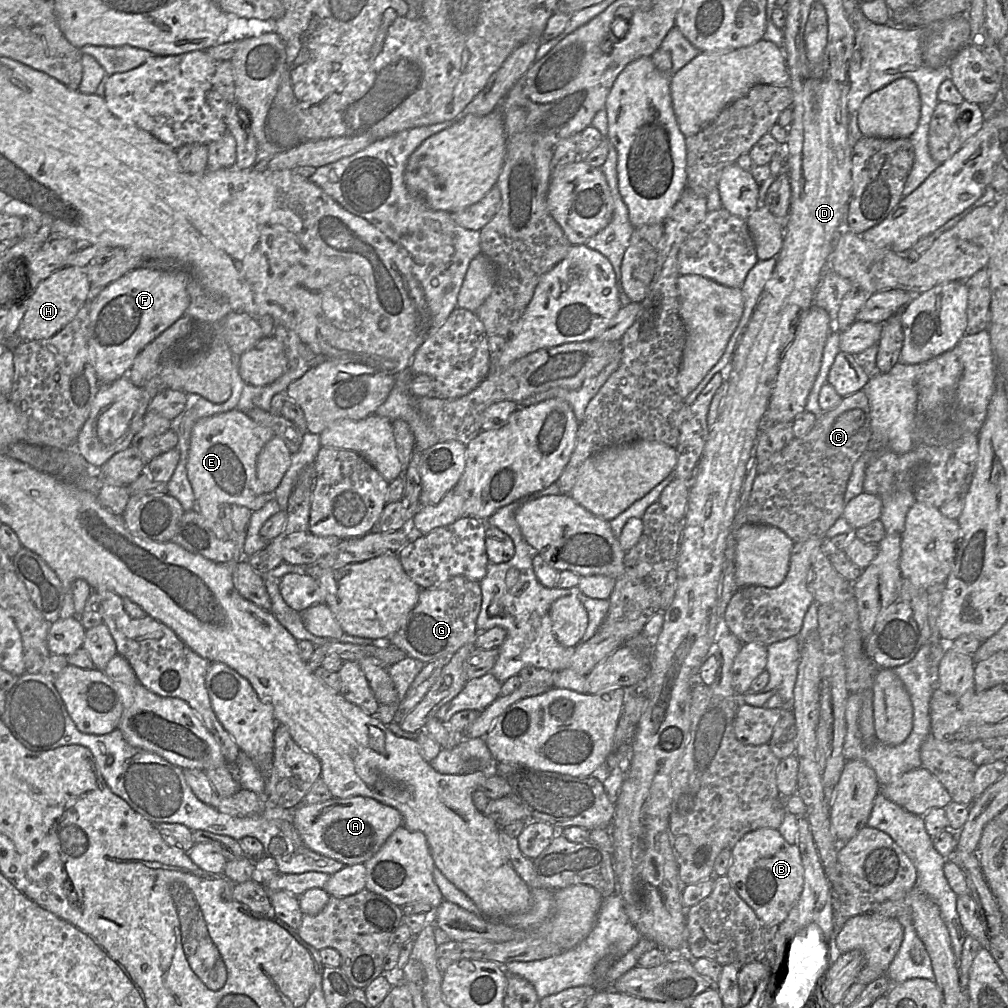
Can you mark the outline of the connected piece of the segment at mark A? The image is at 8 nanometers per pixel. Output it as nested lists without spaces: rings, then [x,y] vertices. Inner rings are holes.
[[[353,796],[315,804],[301,803],[293,810],[293,822],[308,848],[344,865],[354,865],[372,858],[390,835],[403,825],[403,816],[396,808],[373,798]]]

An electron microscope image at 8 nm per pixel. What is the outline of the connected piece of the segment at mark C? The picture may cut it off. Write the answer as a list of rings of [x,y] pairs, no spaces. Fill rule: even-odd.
[[[863,390],[842,398],[833,409],[822,412],[803,437],[794,437],[781,450],[757,464],[757,474],[746,502],[747,523],[767,524],[782,530],[794,543],[825,537],[828,529],[842,516],[844,494],[853,466],[872,438],[868,398]]]

